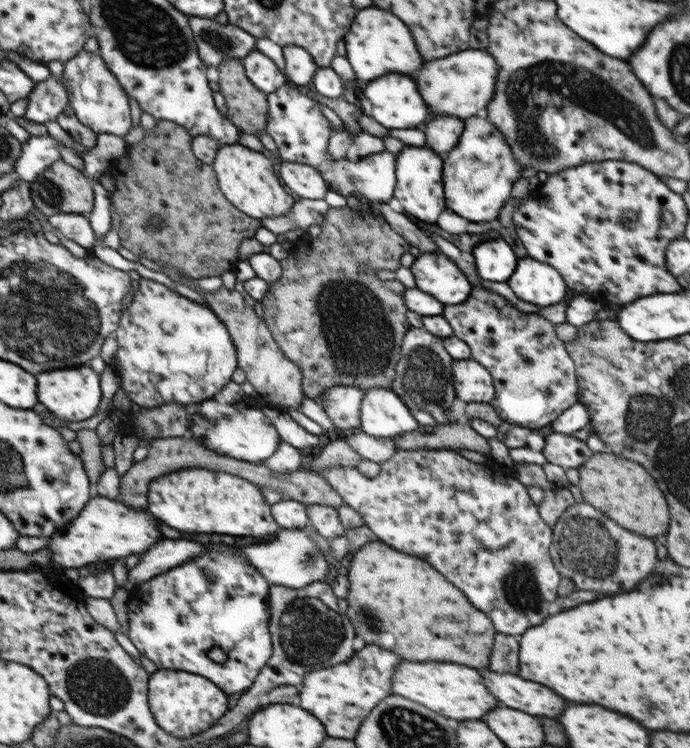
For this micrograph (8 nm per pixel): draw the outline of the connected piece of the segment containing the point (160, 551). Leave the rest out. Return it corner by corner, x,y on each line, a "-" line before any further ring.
158,540
158,544
154,544
154,548
150,548
150,552
146,552
138,564
128,571
128,580
123,590
130,592
136,589
154,576
194,558
202,550
202,544
188,540

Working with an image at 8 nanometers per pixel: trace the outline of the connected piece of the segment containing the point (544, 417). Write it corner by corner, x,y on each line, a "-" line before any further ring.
482,285
472,286
472,292
464,302
446,305
441,315
450,323
453,335
468,344
471,358
490,372
495,395
489,403
502,420
531,430
542,428
579,402
576,365
564,347
564,341
556,335
554,323
536,313
519,310
512,302

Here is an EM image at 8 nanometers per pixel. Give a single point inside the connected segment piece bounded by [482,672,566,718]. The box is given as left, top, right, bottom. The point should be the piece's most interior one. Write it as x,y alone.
515,692

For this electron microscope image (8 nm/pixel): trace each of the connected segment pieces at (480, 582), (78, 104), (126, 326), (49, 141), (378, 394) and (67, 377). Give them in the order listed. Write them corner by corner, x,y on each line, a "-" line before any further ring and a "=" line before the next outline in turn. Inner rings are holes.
420,448
420,450
396,450
388,460
381,465
381,471
374,478
368,478
358,472
356,467
342,468
326,468
326,470
316,470
318,475
322,475
336,492
343,498
343,502
352,507
356,512
362,515
366,526
377,537
378,541
382,541
400,552
410,552
416,556
426,558
434,568
438,568
438,572
442,572
456,588
460,588
464,592
464,596
482,612
486,612
490,616
490,620
496,626
496,632
502,634
524,634
528,628
538,626
546,616
548,616
548,606
550,602
557,596
558,586
562,578
558,569
554,566
551,554
549,553
553,528
546,524
540,516
538,505
535,504
523,485
516,478
508,478
506,474
462,474
462,470
456,470
456,451
452,449
436,449
428,450
=
82,49
64,64
62,84
68,93
69,106
74,110
76,119
97,135
112,134
124,137
132,129
128,96
122,90
117,76
106,67
106,60
102,56
=
147,278
138,280
138,290
122,313
114,337
118,342
114,366
117,375
123,379
121,387
128,393
134,406
144,409
161,407
170,402
194,408
202,401
214,399
215,394
231,382
233,372
239,367
234,341
226,325
210,307
=
50,135
31,136
21,144
22,152
13,169
17,180
29,184
39,176
40,172
49,168
54,162
62,160
59,144
62,143
=
371,388
366,391
360,406
362,431
376,438
391,438
419,430
411,410
390,388
=
90,365
78,366
78,368
64,368
54,372
42,372
38,376
38,392
42,392
42,404
61,419
81,421
96,414
102,394
100,394
100,378
92,370

